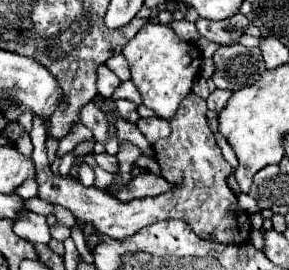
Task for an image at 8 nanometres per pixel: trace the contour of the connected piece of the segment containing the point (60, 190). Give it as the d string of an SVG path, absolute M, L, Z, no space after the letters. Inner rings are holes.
M195 93L187 95L187 99L183 99L183 103L179 105L179 111L175 113L175 119L169 121L171 135L159 139L159 143L153 145L161 173L169 183L175 185L175 191L147 199L133 199L127 203L121 203L117 197L107 195L97 187L83 187L79 181L53 175L45 151L47 131L43 119L33 119L33 129L29 135L33 141L31 157L35 159L35 167L37 167L39 197L47 203L67 207L81 223L93 223L97 231L113 239L131 237L139 229L161 219L181 219L195 231L197 237L205 241L217 241L221 245L249 243L253 231L249 213L237 205L237 197L231 195L231 189L225 183L225 177L233 173L233 167L223 159L221 149L213 137L213 131L207 125L205 111L207 105L199 95Z

